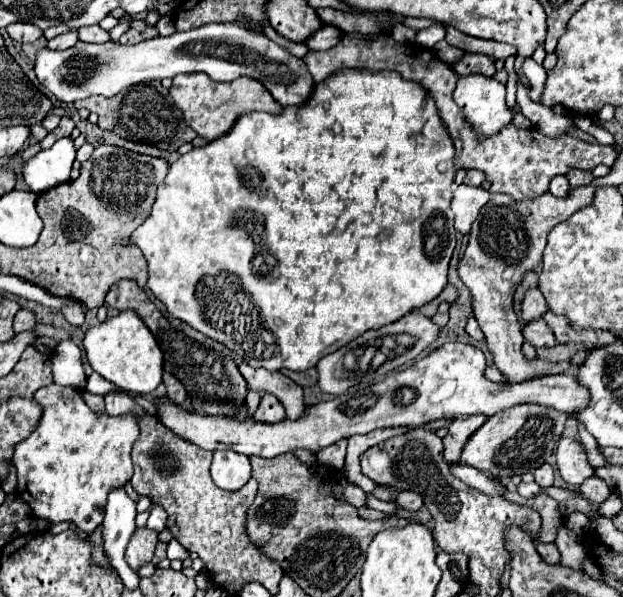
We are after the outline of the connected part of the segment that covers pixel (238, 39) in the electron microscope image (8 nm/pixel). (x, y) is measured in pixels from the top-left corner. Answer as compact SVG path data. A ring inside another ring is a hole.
M207 23L185 33L173 33L169 37L149 39L137 45L117 45L113 41L101 45L89 45L79 41L65 51L39 49L35 53L35 73L41 85L45 85L59 101L73 103L91 95L113 97L121 89L137 85L141 81L175 77L179 73L207 73L213 81L235 81L239 77L251 77L265 85L277 103L305 105L315 89L315 81L307 71L303 59L291 55L281 45L273 43L261 33L251 33L237 23ZM219 45L229 45L229 55L219 57Z

